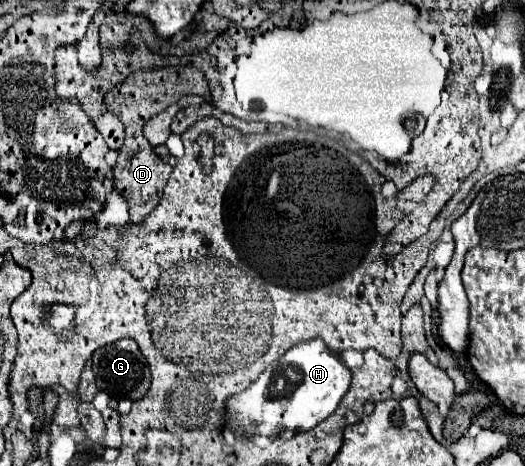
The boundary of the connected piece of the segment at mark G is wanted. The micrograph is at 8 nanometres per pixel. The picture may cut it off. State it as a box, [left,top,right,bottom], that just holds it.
[91,339,151,401]

